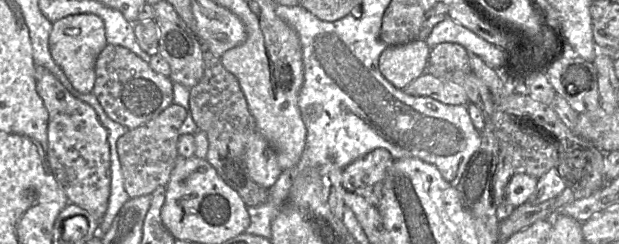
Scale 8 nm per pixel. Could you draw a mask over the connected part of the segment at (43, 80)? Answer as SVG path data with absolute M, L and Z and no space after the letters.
M36 67L36 87L48 111L48 161L69 202L87 210L99 222L109 202L111 185L108 131L94 108L73 96L45 68Z

